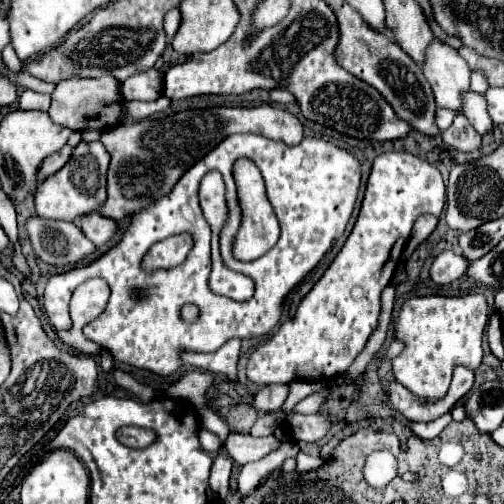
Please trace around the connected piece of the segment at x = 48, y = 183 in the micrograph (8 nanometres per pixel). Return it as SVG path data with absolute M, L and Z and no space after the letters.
M100 140L96 142L80 142L70 160L60 168L56 174L48 176L36 186L34 192L34 206L36 214L42 218L52 220L70 220L76 222L82 214L96 212L100 204L106 200L106 170L108 170L110 156Z

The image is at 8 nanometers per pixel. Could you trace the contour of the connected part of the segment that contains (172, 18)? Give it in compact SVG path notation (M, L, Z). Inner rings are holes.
M174 8L174 10L170 10L170 12L166 14L166 18L164 18L164 30L166 30L168 42L170 42L170 40L174 38L174 34L178 32L180 20L182 20L182 16L180 16L180 8Z

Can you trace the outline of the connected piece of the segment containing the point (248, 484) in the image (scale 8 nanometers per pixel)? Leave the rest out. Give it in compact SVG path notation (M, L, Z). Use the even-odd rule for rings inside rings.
M288 442L288 444L282 444L280 448L276 448L274 452L270 452L266 458L246 464L238 476L238 490L244 496L248 496L262 484L262 480L266 480L270 474L278 472L286 458L296 458L298 452L300 452L300 448L294 442Z

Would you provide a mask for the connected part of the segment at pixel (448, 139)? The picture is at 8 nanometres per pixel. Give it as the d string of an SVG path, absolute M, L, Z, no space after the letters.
M458 114L454 118L452 126L442 132L442 140L460 152L472 152L472 150L480 148L482 136L478 136L478 132L472 128L472 124L466 120L466 116Z

